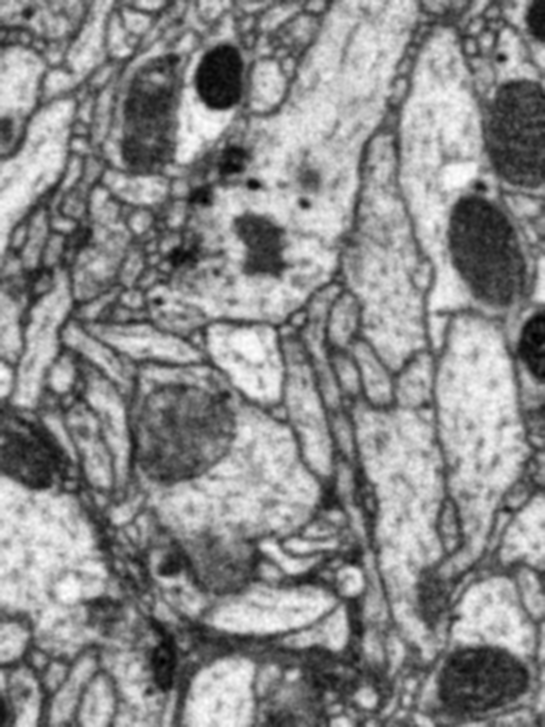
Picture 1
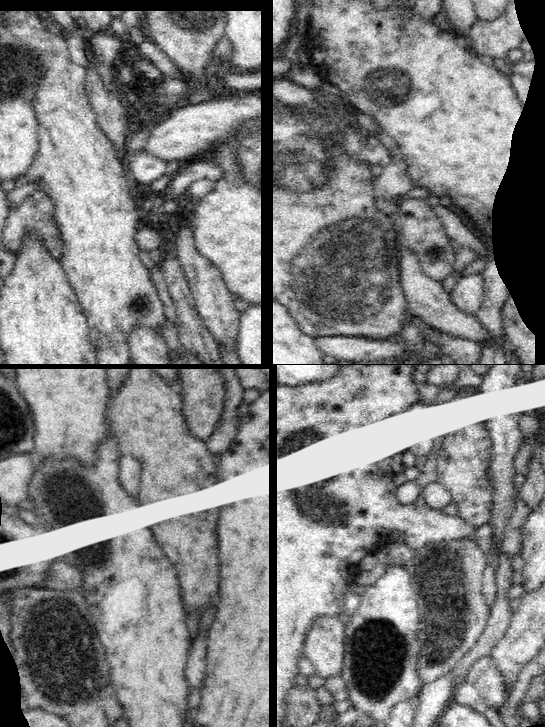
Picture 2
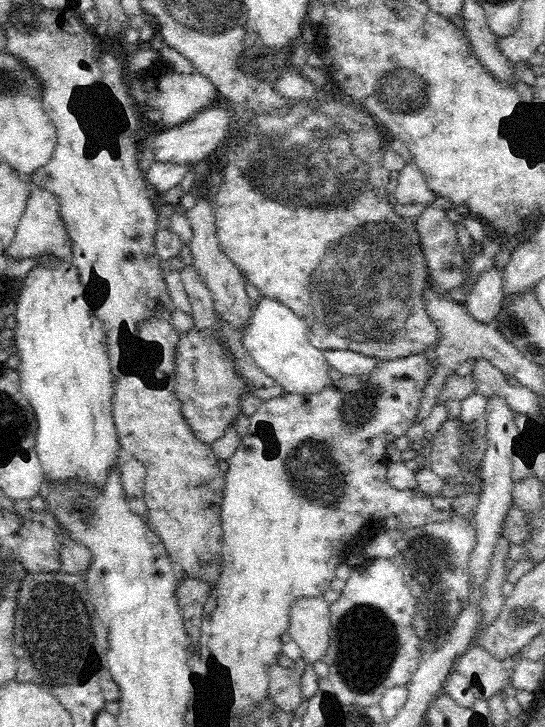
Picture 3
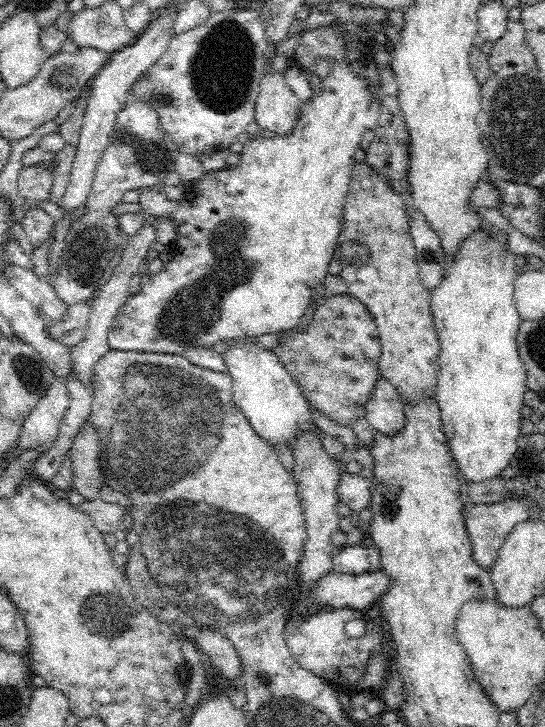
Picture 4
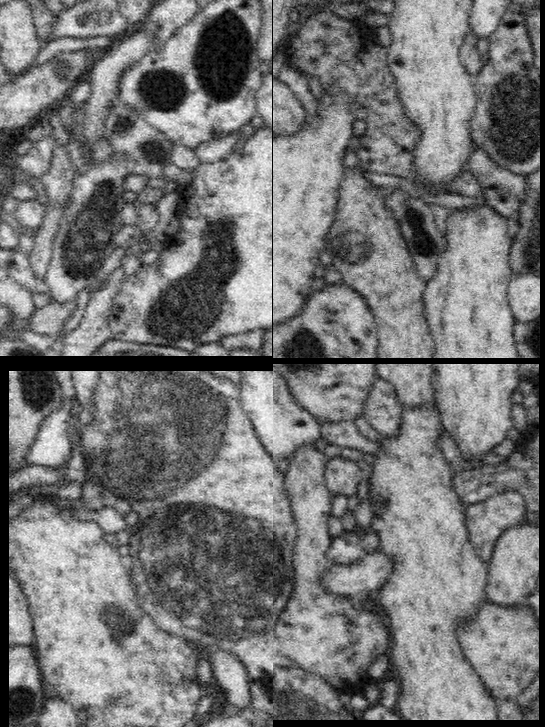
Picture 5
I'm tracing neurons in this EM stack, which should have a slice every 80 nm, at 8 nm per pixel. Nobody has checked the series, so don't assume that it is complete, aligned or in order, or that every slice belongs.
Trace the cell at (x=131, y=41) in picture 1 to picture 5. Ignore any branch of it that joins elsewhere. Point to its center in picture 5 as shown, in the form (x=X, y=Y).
(x=99, y=17)

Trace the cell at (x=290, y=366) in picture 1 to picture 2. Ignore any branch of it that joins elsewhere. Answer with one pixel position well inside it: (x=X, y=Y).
(x=214, y=303)

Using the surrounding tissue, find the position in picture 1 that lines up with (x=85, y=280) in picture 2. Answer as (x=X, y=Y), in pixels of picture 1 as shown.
(x=430, y=474)

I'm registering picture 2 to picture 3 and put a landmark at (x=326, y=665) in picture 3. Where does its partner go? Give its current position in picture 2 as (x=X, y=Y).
(x=337, y=678)

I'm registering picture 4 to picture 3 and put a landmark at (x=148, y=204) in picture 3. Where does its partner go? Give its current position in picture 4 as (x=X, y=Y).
(x=373, y=539)

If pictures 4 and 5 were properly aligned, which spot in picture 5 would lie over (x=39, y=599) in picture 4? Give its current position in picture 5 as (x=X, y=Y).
(x=47, y=606)

